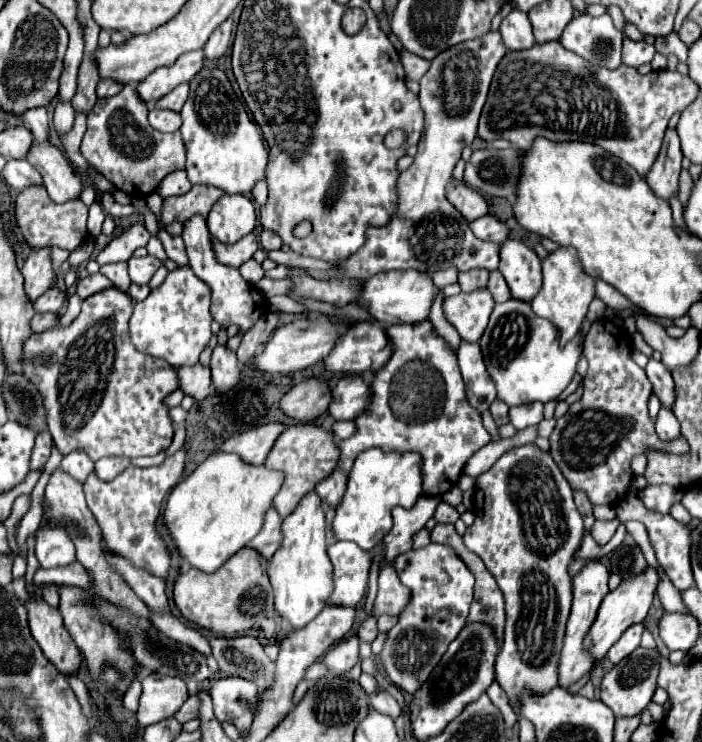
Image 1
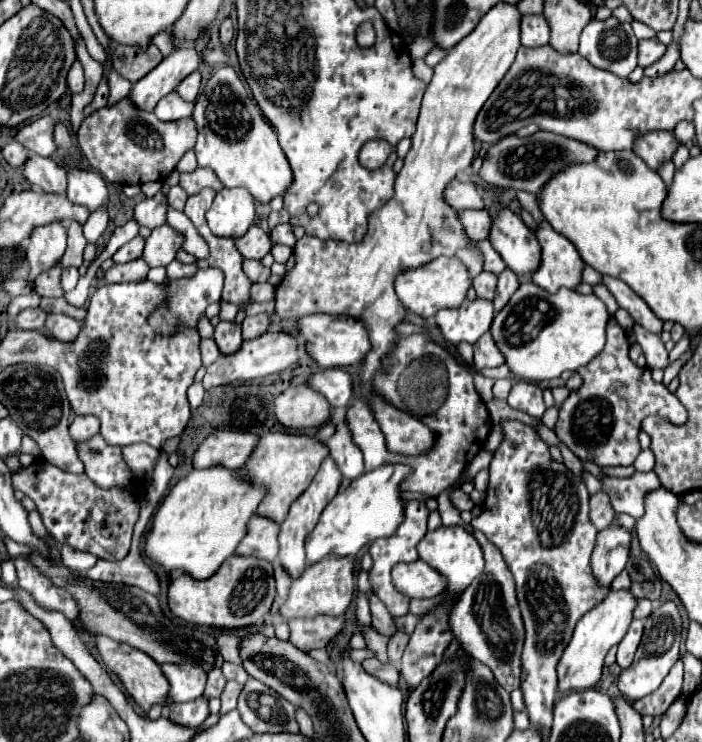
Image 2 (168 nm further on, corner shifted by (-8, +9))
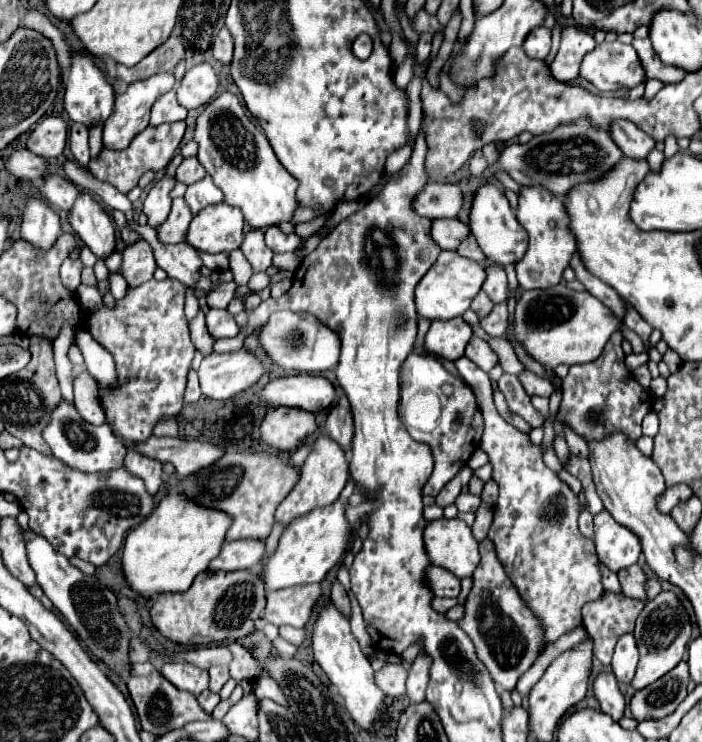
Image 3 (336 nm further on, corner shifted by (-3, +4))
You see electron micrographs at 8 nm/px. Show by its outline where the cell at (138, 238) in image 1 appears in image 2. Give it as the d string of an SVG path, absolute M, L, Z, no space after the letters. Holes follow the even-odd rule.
M158 193L152 199L144 199L136 205L134 209L134 221L140 227L148 227L148 229L156 229L160 225L164 225L166 221L166 203L164 203L164 195Z

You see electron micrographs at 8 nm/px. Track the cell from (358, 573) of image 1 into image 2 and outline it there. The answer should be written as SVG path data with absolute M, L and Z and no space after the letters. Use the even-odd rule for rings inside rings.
M328 555L328 559L322 559L320 563L308 565L304 575L296 579L290 587L290 595L286 603L280 607L280 613L286 621L296 617L316 617L318 613L324 615L342 615L350 603L356 597L356 559L344 559L338 555Z

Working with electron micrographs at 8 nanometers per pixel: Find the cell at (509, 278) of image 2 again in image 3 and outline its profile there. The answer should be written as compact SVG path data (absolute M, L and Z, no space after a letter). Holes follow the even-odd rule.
M505 302L495 306L493 312L481 320L481 328L493 338L499 338L507 332L507 306L505 306Z

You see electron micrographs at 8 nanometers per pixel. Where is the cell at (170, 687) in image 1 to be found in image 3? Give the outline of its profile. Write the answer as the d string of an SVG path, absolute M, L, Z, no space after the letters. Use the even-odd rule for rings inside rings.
M169 662L161 668L161 674L179 690L187 690L195 696L199 696L209 686L209 672L199 666L191 666L183 662Z

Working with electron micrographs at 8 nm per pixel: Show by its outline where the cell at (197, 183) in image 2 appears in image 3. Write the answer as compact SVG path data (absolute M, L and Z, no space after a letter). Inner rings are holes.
M191 156L191 158L185 158L181 162L181 166L177 168L177 180L183 182L183 184L193 184L197 180L201 180L205 176L205 168L199 164L197 156Z

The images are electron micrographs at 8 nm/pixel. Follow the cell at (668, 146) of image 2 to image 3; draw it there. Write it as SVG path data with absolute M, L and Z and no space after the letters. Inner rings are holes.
M615 120L615 124L611 124L611 136L627 158L647 158L647 154L655 148L655 140L651 140L651 136L647 136L631 120Z

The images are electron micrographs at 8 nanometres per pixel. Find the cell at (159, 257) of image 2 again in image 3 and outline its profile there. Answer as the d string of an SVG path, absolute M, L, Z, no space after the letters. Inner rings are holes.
M175 198L169 218L157 228L159 240L165 244L179 244L185 240L185 232L193 220L191 208L187 208L185 198Z

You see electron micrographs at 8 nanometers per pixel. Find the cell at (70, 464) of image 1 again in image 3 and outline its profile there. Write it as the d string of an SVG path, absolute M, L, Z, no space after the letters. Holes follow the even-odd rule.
M79 372L73 378L73 388L75 388L75 406L81 412L81 416L91 422L91 424L105 424L105 412L103 406L99 404L99 392L101 386L89 372Z

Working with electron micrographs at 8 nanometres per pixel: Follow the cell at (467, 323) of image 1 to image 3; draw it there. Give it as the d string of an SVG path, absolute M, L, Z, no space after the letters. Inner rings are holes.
M463 318L435 320L431 322L429 332L425 334L423 348L427 354L455 362L457 358L463 356L471 336L473 336L473 330Z

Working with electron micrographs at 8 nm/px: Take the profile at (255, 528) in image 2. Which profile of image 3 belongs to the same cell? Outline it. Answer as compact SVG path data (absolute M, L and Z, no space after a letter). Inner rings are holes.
M235 540L223 542L223 548L215 560L211 560L209 570L245 570L253 568L263 560L265 544L259 540Z

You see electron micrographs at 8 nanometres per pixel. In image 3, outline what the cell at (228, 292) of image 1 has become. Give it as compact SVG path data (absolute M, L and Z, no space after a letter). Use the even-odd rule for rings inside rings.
M207 174L203 180L191 184L185 192L185 200L191 208L193 214L201 212L205 206L211 206L211 204L219 204L223 202L223 192L213 184L211 176Z

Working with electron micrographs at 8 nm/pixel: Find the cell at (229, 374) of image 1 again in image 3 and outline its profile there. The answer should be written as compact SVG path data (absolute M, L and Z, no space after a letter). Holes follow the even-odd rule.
M211 308L207 312L207 328L213 338L233 338L239 332L239 326L235 324L233 316L227 310Z

